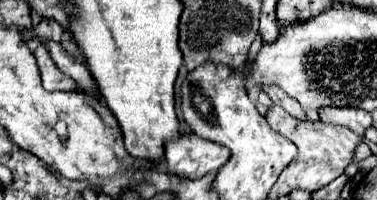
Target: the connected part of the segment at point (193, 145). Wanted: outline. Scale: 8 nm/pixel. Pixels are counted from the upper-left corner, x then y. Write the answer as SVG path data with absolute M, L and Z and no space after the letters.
M180 134L176 140L164 144L166 170L180 178L202 178L204 174L222 168L230 152L228 148L200 138L196 134Z

